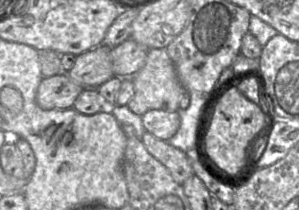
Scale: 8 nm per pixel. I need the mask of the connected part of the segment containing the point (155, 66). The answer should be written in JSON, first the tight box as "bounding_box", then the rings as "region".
{"bounding_box":[127,48,187,116],"region":[[[166,48],[149,49],[144,66],[131,79],[134,95],[127,103],[127,107],[139,116],[149,110],[177,111],[184,92],[187,92],[178,79]]]}

